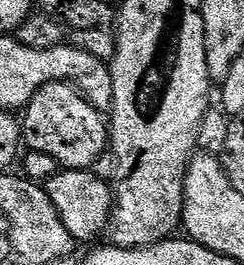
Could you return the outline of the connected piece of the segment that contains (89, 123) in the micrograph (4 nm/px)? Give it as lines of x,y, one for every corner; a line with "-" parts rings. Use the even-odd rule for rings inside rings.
48,82
42,90
35,92
35,96
23,111
23,117
25,117
25,122
23,118
24,145
30,146
35,153
42,154
43,157
50,158
53,162
58,162
58,167
66,170
89,170
104,154
106,157
107,147
110,145
106,115
96,110
68,82

